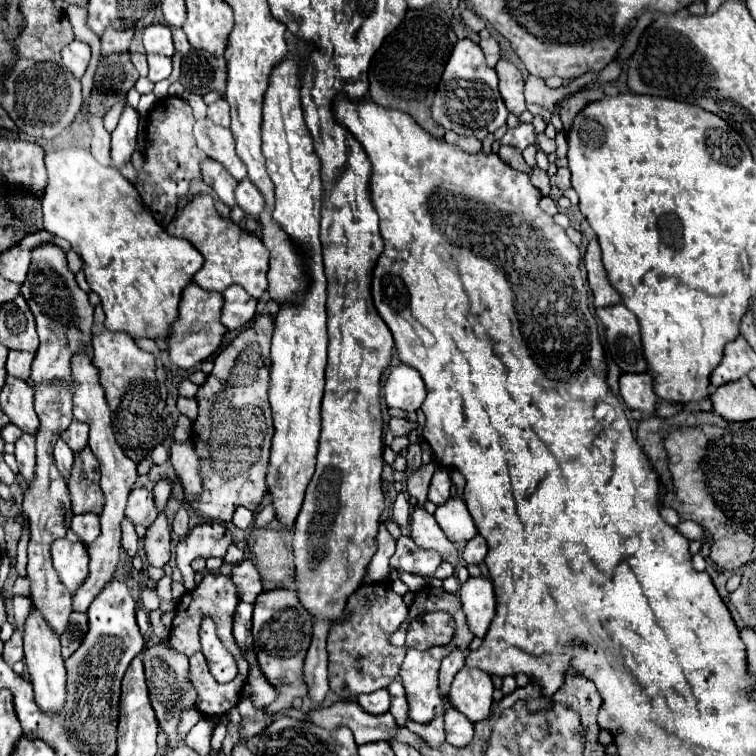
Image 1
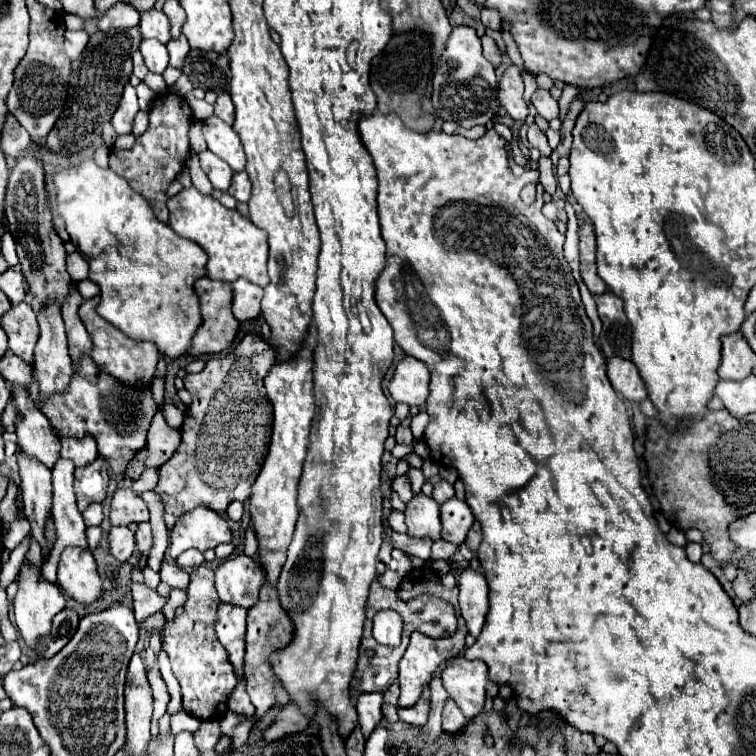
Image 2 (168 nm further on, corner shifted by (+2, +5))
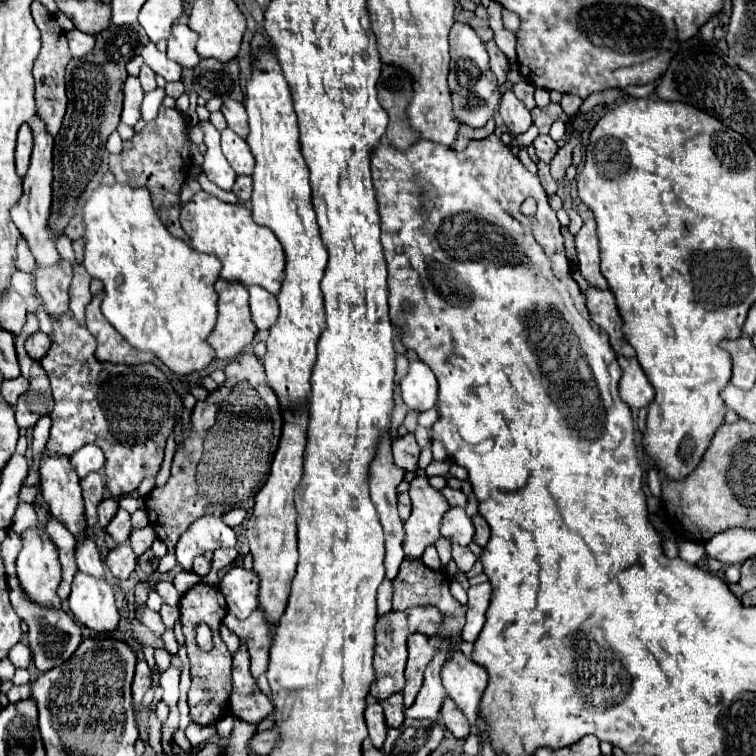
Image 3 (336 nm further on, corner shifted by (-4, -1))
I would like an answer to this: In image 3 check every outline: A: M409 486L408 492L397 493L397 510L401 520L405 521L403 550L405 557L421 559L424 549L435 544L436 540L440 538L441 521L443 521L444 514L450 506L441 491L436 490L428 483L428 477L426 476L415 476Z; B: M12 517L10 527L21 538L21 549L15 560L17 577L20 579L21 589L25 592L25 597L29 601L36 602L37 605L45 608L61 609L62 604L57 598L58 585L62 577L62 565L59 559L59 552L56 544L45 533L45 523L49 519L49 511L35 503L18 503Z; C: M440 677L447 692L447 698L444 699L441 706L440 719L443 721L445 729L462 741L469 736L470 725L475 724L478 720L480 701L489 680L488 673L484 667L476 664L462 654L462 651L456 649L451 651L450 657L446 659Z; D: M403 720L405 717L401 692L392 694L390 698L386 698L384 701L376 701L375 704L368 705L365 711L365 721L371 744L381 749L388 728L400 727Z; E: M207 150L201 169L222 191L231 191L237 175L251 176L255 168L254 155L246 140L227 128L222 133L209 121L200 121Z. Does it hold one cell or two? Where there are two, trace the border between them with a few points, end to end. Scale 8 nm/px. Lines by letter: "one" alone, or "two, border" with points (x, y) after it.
A: two, border (408, 491), (410, 513), (404, 520)
B: two, border (33, 503), (33, 509), (37, 515), (37, 524), (34, 527), (29, 526), (19, 533)
C: two, border (447, 697), (455, 704), (470, 724)
D: two, border (379, 701), (383, 718), (389, 726)
E: two, border (221, 133), (219, 142), (221, 152), (236, 175)

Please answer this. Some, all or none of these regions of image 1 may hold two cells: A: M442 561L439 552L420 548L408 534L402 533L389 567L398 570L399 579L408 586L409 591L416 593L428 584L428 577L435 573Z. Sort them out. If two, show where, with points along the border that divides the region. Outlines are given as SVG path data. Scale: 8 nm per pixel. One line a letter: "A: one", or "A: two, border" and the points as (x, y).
A: two, border (398, 570), (420, 574), (427, 579)

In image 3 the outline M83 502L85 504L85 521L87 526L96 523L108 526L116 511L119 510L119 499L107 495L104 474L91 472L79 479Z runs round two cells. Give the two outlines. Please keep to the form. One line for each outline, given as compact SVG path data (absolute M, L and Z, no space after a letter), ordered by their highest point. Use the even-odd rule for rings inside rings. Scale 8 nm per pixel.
M91 472L79 479L83 502L85 504L85 521L87 526L94 526L99 521L97 507L107 496L104 474Z
M107 495L105 499L99 502L99 506L97 507L97 513L99 516L98 524L102 527L108 526L118 510L119 499Z

